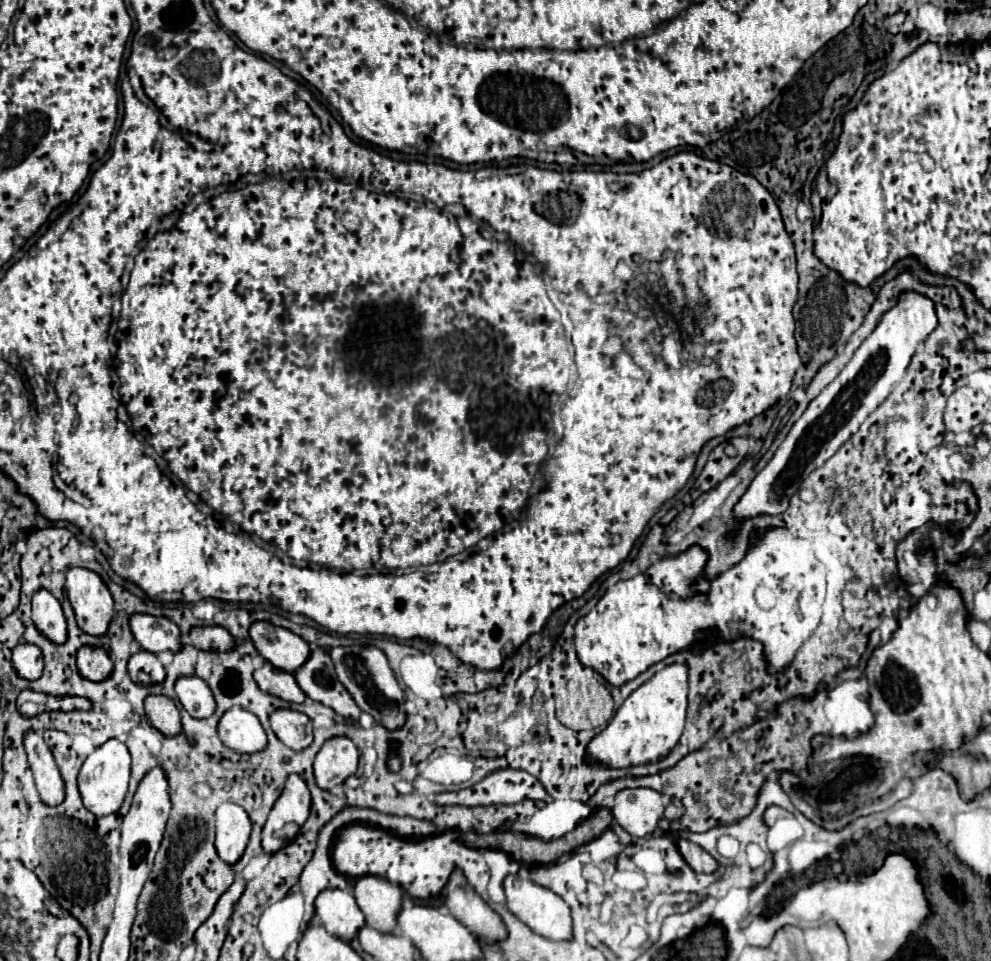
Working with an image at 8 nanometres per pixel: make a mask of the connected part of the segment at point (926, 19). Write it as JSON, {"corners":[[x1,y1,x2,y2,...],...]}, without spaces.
{"corners":[[923,3,918,9,916,26,917,28,932,26,932,30,936,30,937,37,946,34,949,29,943,18,945,15,938,7,930,3]]}

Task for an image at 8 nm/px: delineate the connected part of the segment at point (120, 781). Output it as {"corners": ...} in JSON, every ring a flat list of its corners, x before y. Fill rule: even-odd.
{"corners":[[118,739,106,741,100,749,92,751,78,775,78,789,82,795,82,803,84,807,94,813,96,817,102,815,110,815,116,813,120,809,120,805,124,803,126,791,128,791,128,779,130,779,130,753,126,749,126,745]]}

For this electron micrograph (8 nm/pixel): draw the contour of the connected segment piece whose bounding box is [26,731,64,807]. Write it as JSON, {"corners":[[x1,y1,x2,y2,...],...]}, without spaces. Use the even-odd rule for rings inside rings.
{"corners":[[30,731,26,737,26,751,40,799,50,807,60,805,64,801,64,783,48,745,38,733]]}

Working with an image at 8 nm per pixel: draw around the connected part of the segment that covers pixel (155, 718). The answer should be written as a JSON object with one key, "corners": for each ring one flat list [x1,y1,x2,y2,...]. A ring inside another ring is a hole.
{"corners":[[164,695,146,697,146,721,166,737,176,737,182,731,178,707]]}

